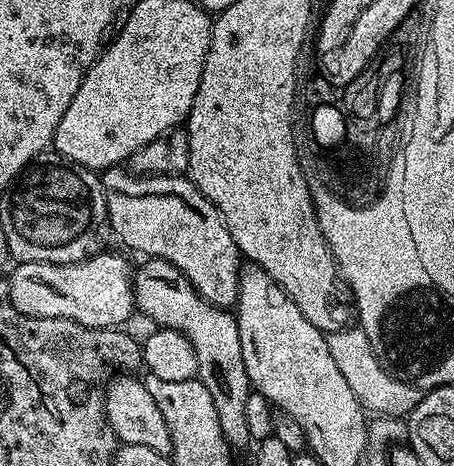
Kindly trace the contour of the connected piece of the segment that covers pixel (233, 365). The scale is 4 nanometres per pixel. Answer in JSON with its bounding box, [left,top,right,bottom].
[130,258,253,450]

